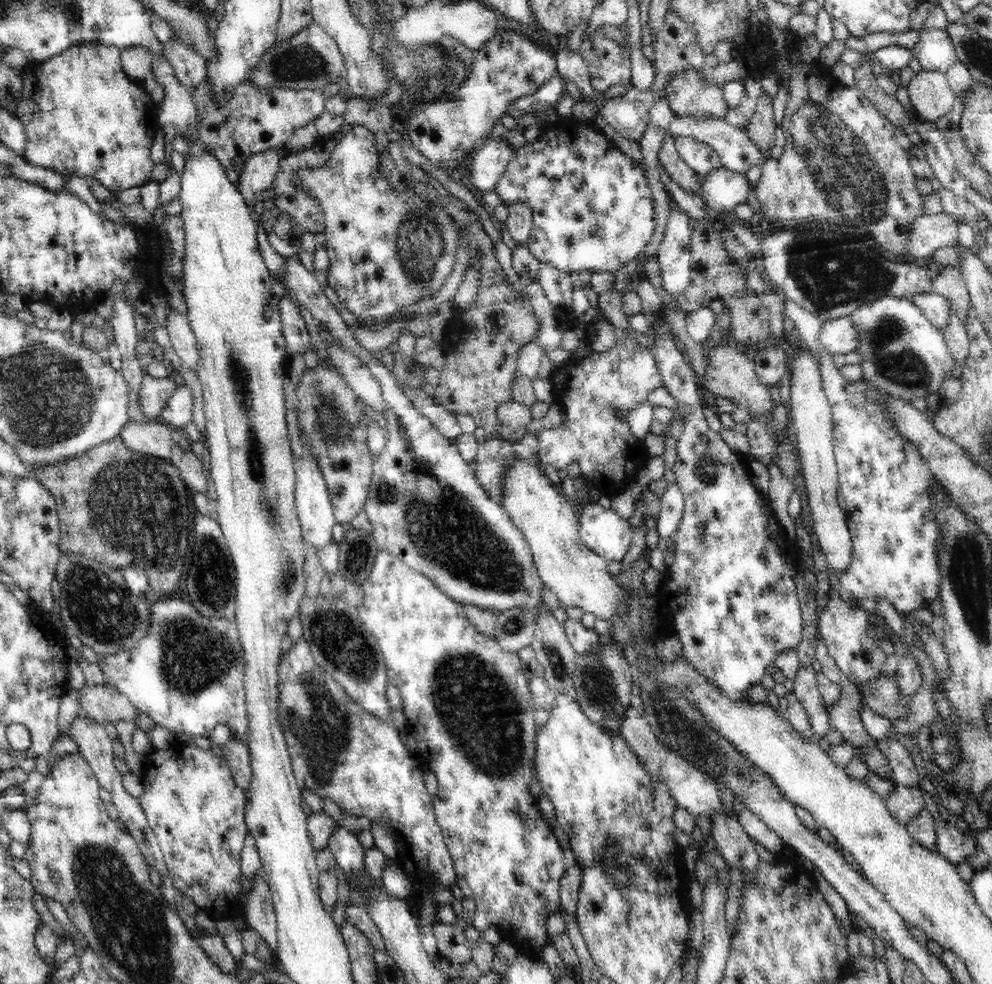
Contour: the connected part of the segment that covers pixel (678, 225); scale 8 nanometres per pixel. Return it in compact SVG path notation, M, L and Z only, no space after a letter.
M674 199L668 202L670 215L656 258L659 262L664 290L682 294L691 279L692 265L689 249L691 239L689 220L691 218L680 209Z

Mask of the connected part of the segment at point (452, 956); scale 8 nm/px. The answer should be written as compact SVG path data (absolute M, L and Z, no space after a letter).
M436 924L434 935L439 949L439 955L451 962L470 962L472 960L472 943L468 941L465 932L450 924Z

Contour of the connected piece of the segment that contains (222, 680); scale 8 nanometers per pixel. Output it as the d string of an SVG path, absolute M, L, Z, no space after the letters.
M178 598L158 602L150 611L148 634L144 634L136 646L117 651L116 654L98 655L97 662L104 672L104 682L124 693L139 712L144 712L155 724L160 724L170 732L208 737L214 726L220 723L228 726L231 736L243 740L247 745L246 666L236 618L204 618L192 608L190 602L182 602Z

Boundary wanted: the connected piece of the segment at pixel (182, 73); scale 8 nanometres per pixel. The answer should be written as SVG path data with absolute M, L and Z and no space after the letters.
M178 37L176 40L161 42L161 44L168 62L172 63L174 73L182 84L198 86L201 82L206 82L206 61L198 55L198 52L183 44Z

